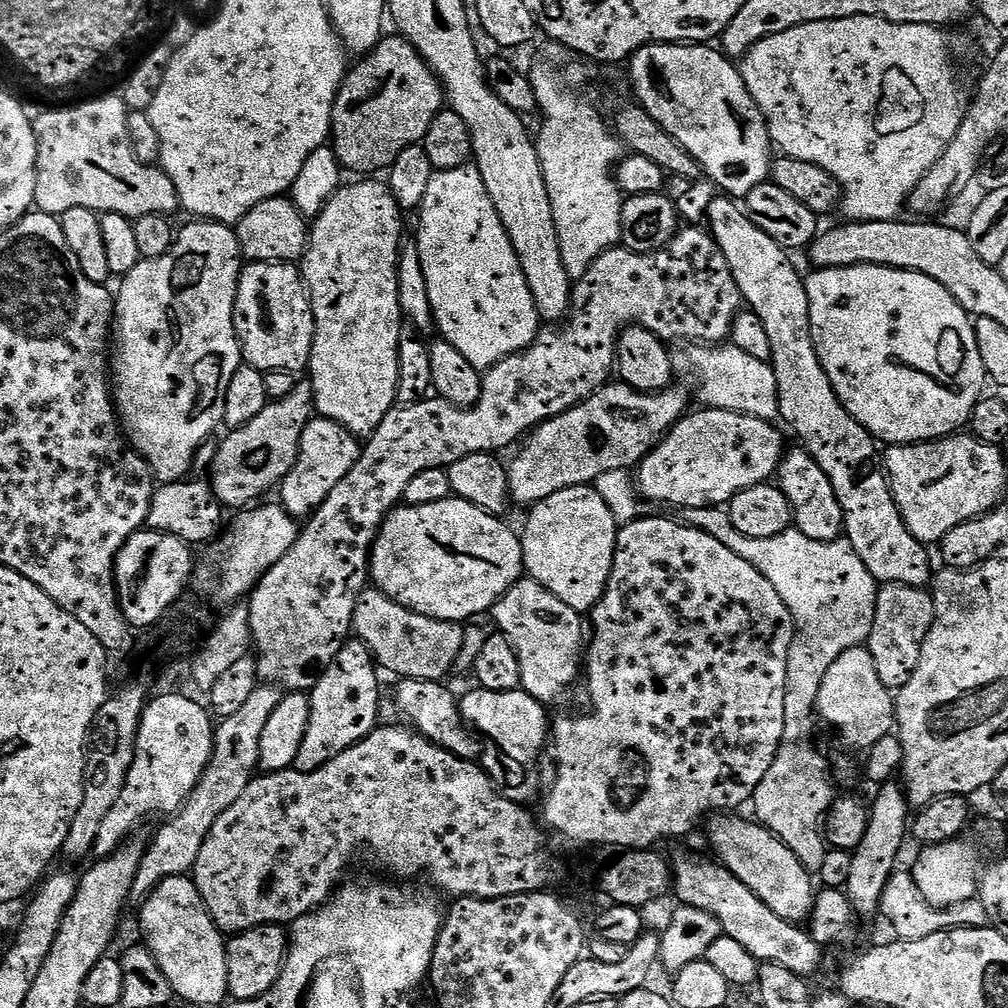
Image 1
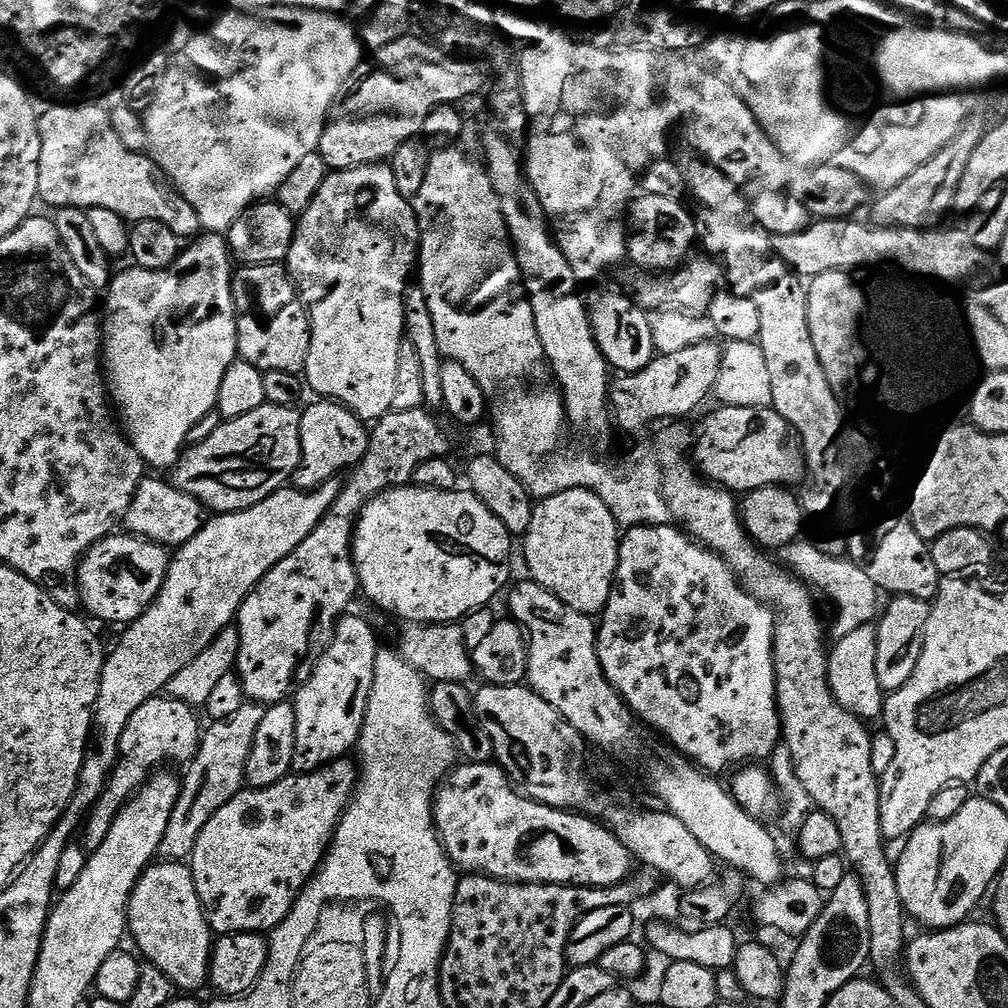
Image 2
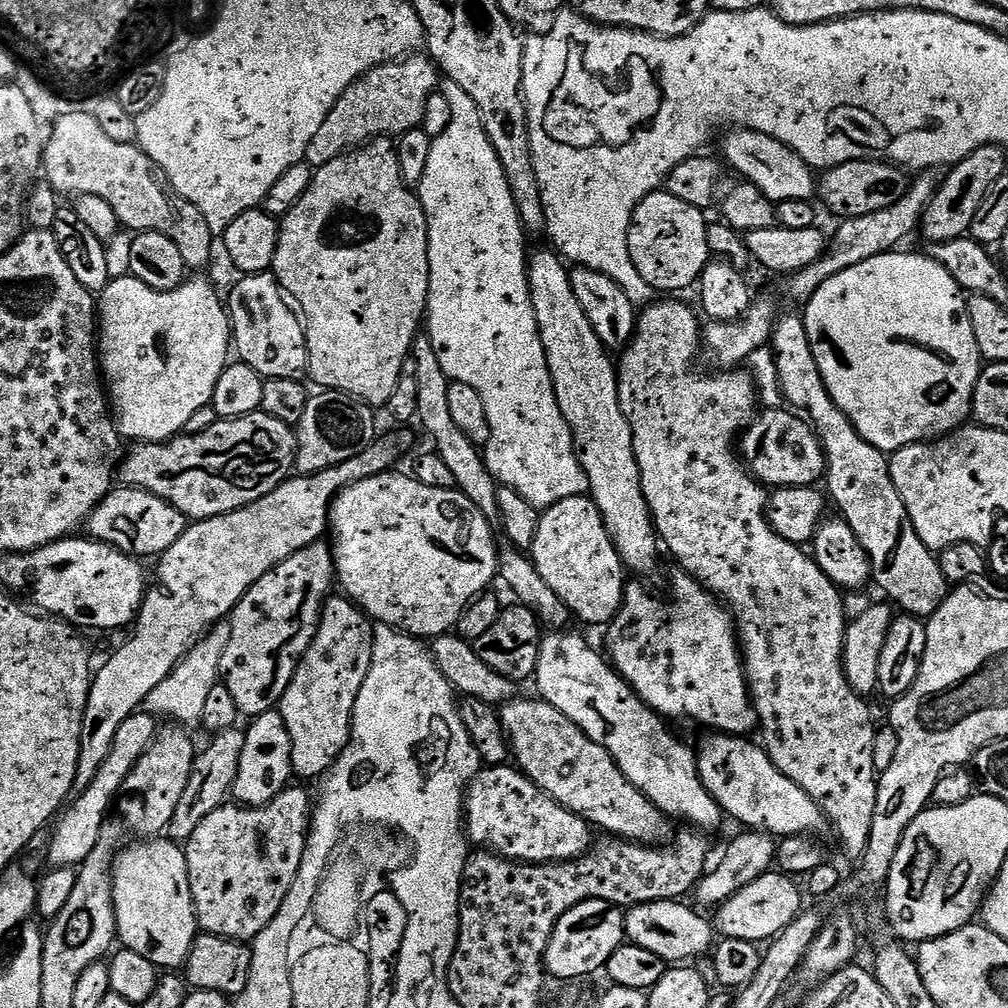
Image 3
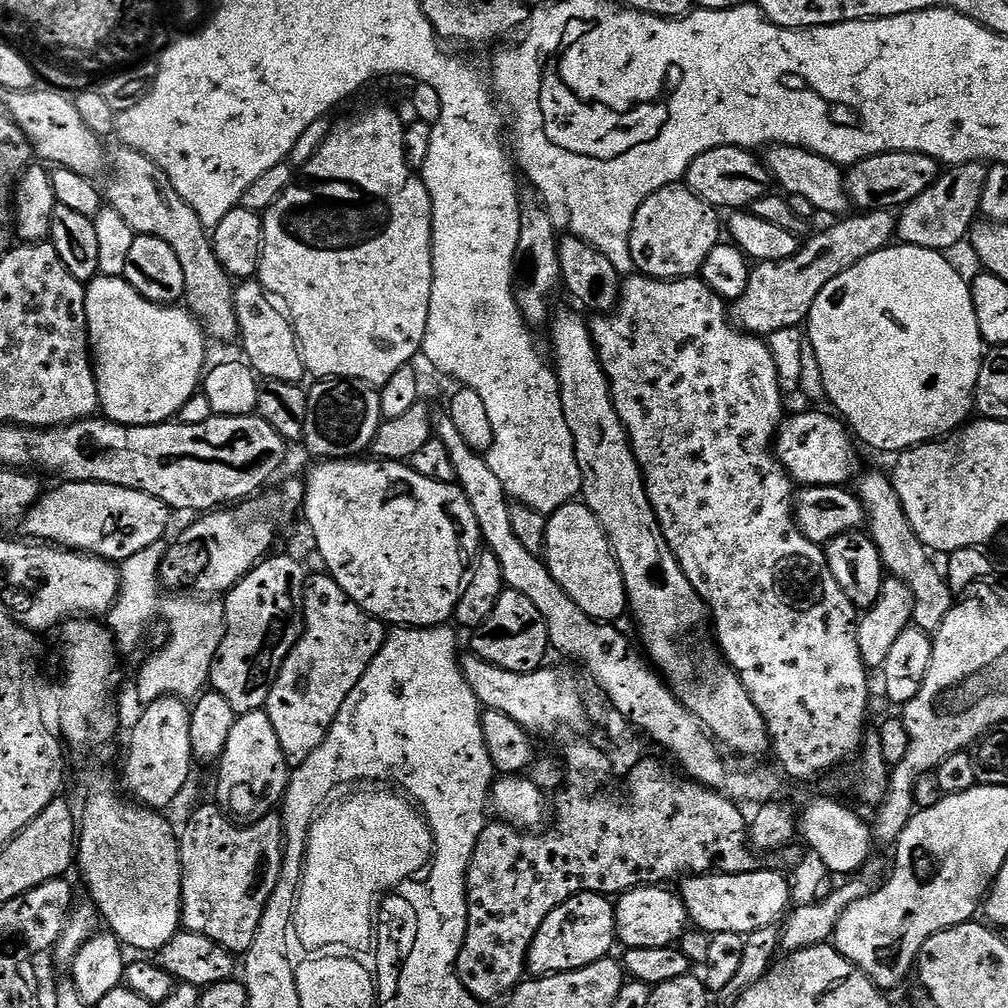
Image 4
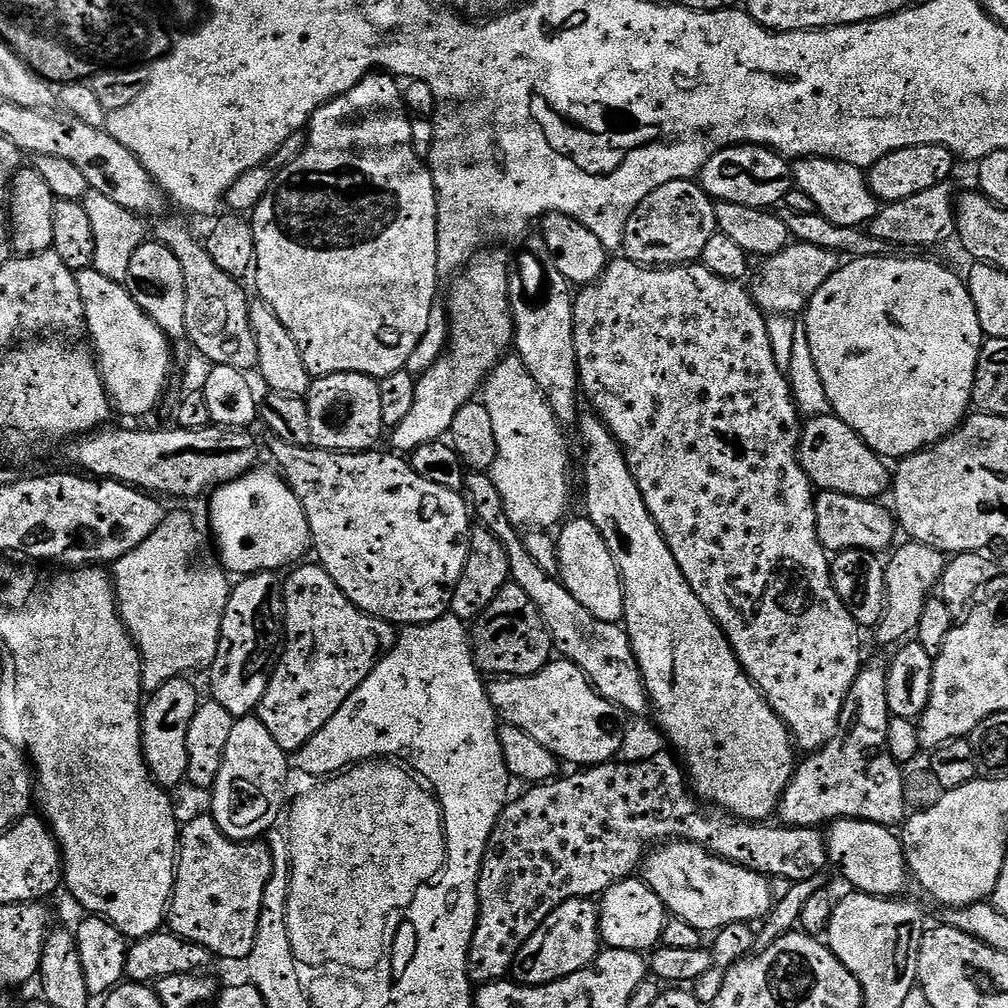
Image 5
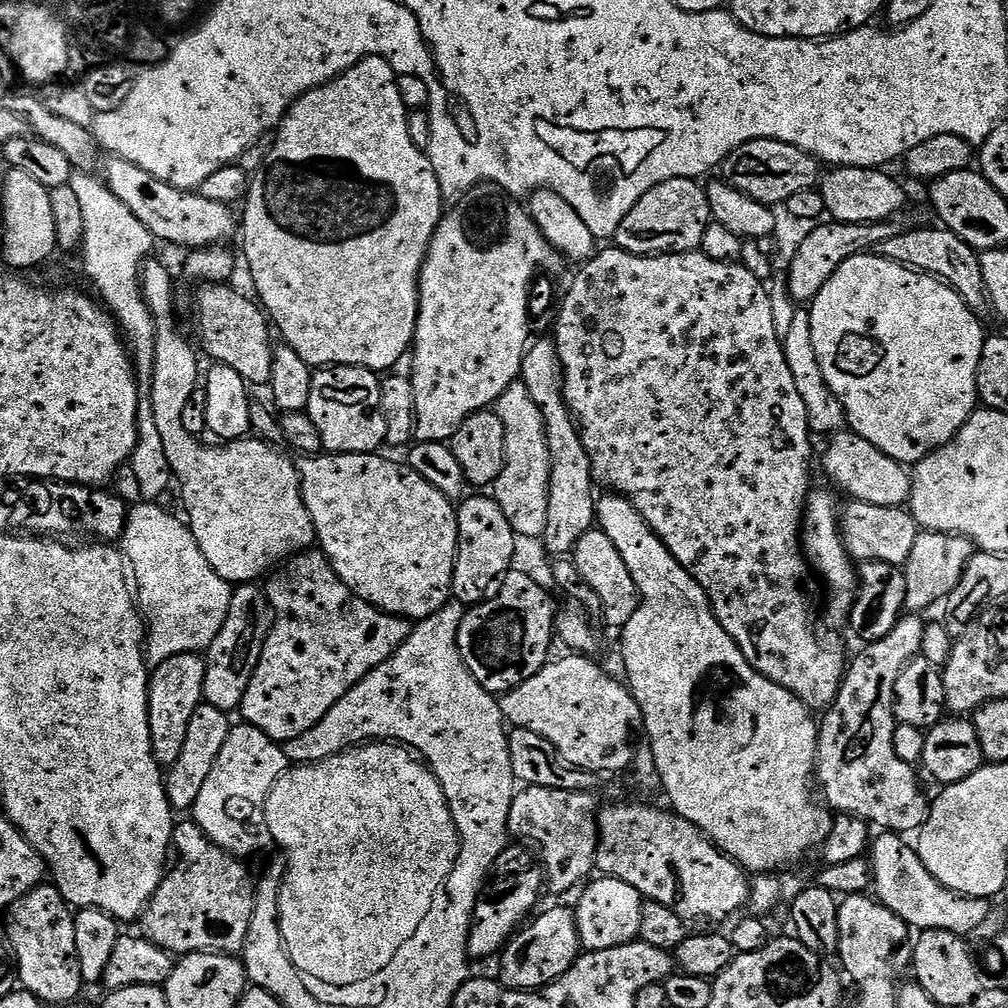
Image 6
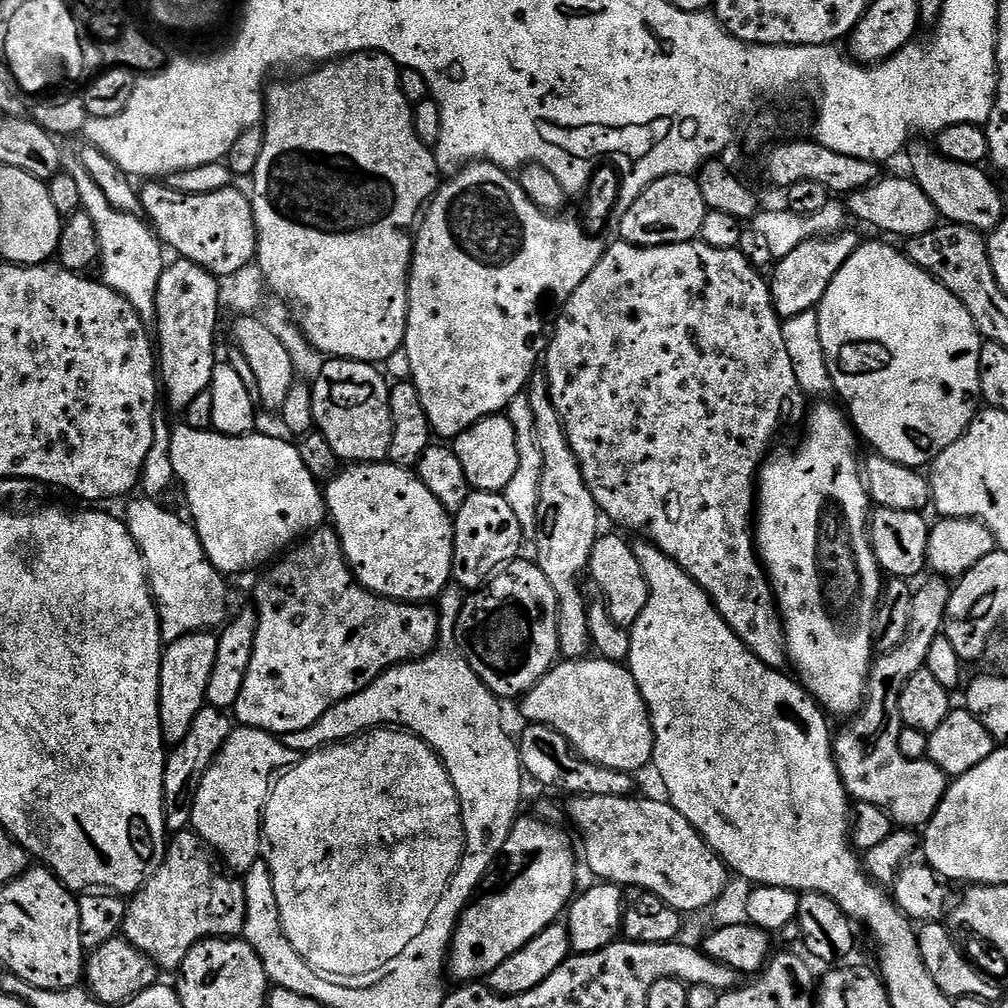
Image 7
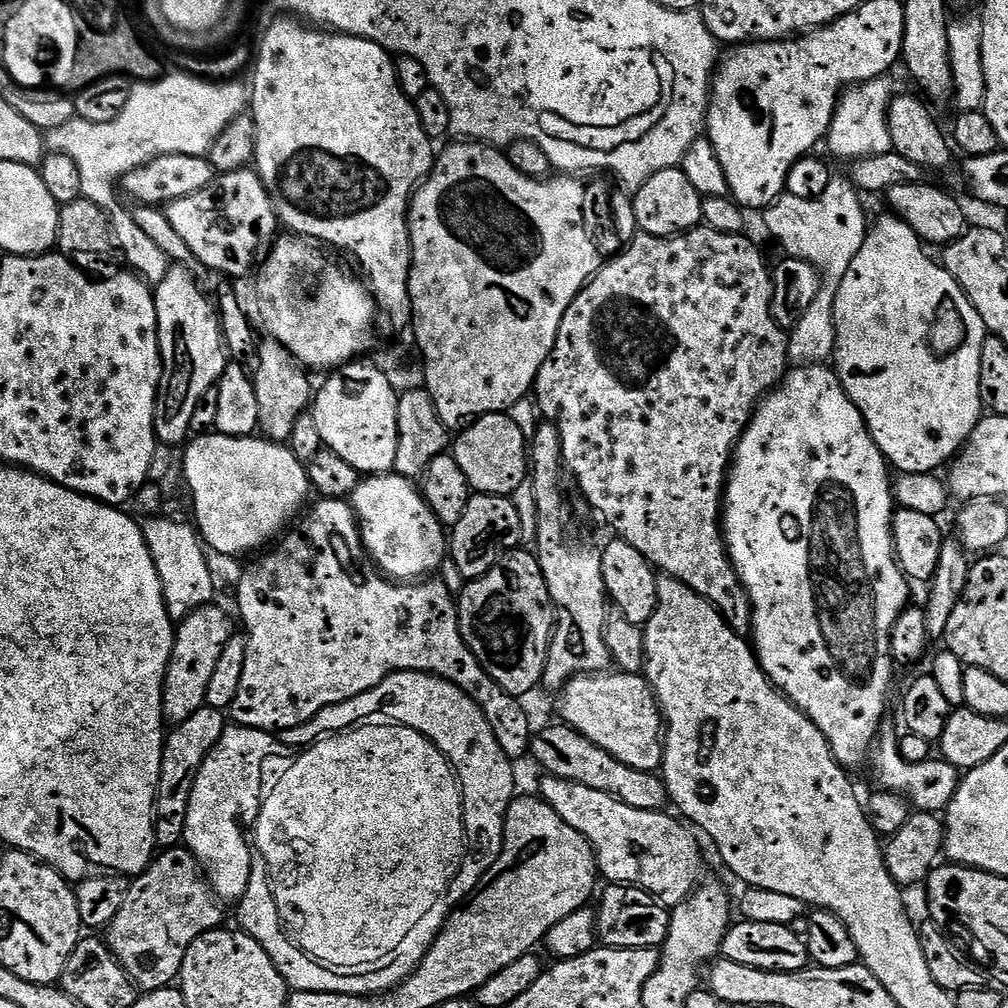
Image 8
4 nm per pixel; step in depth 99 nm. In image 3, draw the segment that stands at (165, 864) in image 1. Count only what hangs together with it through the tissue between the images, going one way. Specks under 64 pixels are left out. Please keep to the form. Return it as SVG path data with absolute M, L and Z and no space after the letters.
M239 727L228 728L224 732L217 732L211 737L212 745L197 755L190 782L186 782L186 791L178 802L178 810L174 810L174 818L170 822L167 835L177 842L186 842L194 830L198 830L202 818L206 814L214 814L214 810L221 808L229 799L234 778L238 774L238 758L242 758L244 732Z

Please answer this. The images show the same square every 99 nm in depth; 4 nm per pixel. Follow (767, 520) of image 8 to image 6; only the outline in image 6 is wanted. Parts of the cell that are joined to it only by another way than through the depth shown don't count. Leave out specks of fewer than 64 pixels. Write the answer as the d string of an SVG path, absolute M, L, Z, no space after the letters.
M813 491L808 497L804 509L804 527L802 529L802 551L808 563L824 579L824 588L828 591L828 616L834 623L845 623L851 617L856 601L858 587L858 568L851 556L844 538L840 534L841 509L836 508L836 500L828 492Z

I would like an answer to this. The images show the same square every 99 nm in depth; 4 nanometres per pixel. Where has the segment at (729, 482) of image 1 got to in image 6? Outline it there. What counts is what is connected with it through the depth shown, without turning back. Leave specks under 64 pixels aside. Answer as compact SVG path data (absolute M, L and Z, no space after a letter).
M845 430L831 433L828 449L824 452L824 472L848 495L852 500L870 502L874 506L890 506L891 508L905 507L912 498L912 477L909 469L890 458L878 446L874 446L869 440L863 440L856 432Z

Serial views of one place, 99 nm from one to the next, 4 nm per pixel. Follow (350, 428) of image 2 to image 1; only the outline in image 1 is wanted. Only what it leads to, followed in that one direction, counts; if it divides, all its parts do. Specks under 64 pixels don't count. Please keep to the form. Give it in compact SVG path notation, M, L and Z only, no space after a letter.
M323 418L309 420L300 439L298 458L278 485L279 503L297 518L307 518L317 512L322 502L330 498L330 490L334 490L334 486L338 486L338 482L350 474L354 462L358 462L361 447L361 441L350 430L346 430L346 426Z

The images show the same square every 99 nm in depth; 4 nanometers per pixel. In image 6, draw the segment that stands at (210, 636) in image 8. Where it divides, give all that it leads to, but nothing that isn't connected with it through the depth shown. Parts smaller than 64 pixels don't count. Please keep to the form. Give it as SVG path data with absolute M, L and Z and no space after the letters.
M187 652L155 665L148 682L148 713L152 753L161 766L178 762L178 754L182 754L186 742L186 730L190 730L190 718L194 718L194 710L198 710L204 699L205 682L206 660L203 655Z

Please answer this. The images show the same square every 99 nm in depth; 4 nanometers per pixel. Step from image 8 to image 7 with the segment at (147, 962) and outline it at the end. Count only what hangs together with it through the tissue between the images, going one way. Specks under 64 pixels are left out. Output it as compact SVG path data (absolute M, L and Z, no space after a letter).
M196 831L175 833L168 845L162 866L148 879L143 888L127 901L122 935L138 951L146 953L165 973L175 973L186 954L198 942L209 938L236 938L243 933L246 918L246 898L243 883L227 871L212 869L213 853Z

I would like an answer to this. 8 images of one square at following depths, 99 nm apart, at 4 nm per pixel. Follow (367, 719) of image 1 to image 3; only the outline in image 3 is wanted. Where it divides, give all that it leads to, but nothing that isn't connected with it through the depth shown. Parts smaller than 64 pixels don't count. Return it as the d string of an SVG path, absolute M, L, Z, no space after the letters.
M335 596L325 600L320 629L278 705L292 743L292 775L304 780L323 777L348 744L354 702L372 661L373 621L351 600Z

